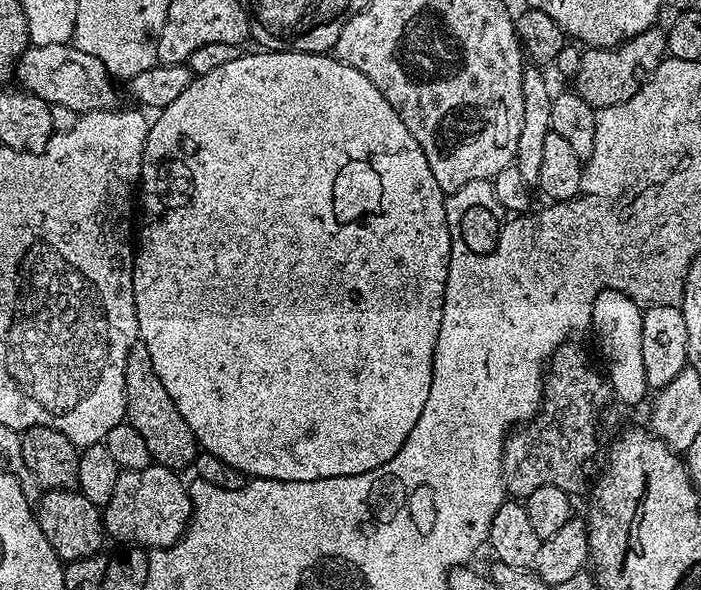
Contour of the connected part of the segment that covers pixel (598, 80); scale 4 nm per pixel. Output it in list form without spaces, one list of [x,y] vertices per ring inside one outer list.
[[[653,26],[634,38],[617,44],[615,48],[583,49],[583,60],[574,79],[574,91],[579,94],[591,108],[601,109],[618,106],[634,94],[654,74],[656,67],[666,58],[668,51],[668,34],[663,27]]]

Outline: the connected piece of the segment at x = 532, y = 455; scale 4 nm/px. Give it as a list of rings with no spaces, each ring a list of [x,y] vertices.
[[[561,346],[548,357],[543,369],[544,399],[540,402],[540,410],[531,420],[519,425],[508,433],[504,441],[504,453],[500,459],[502,466],[502,483],[505,493],[512,498],[527,498],[538,490],[538,486],[558,486],[558,490],[569,494],[577,494],[589,487],[588,467],[600,448],[600,440],[596,437],[596,427],[600,424],[600,411],[613,399],[611,388],[603,375],[596,373],[594,365],[580,348]]]

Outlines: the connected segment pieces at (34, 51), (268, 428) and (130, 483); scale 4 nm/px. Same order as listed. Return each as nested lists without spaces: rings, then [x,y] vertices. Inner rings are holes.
[[[71,43],[58,46],[38,46],[32,44],[20,56],[16,64],[16,75],[27,91],[33,92],[47,104],[67,106],[81,114],[86,112],[111,112],[121,103],[116,93],[117,81],[112,73],[94,58],[94,54],[86,54]]]
[[[255,50],[249,54],[241,54],[234,58],[234,62],[226,62],[226,66],[210,70],[210,74],[196,76],[186,86],[186,91],[181,94],[170,106],[159,109],[157,120],[151,121],[146,138],[146,150],[142,158],[140,171],[140,184],[144,193],[139,193],[138,200],[144,203],[144,233],[138,236],[138,251],[134,256],[132,277],[134,278],[134,302],[138,314],[140,327],[139,343],[150,350],[150,362],[154,362],[154,374],[166,386],[166,394],[170,394],[170,402],[178,406],[178,414],[186,418],[186,426],[194,434],[197,445],[204,448],[212,456],[217,456],[224,464],[229,464],[236,472],[245,472],[245,477],[258,480],[301,480],[314,482],[326,478],[342,478],[343,476],[357,476],[366,474],[394,458],[398,450],[402,450],[402,442],[410,438],[410,430],[414,430],[414,422],[422,414],[422,406],[426,406],[428,387],[432,381],[432,355],[438,342],[438,330],[442,322],[442,306],[446,294],[446,278],[448,267],[454,258],[454,250],[450,246],[450,234],[446,226],[446,194],[434,179],[434,170],[430,170],[430,162],[426,162],[426,154],[422,154],[422,146],[414,142],[414,134],[406,130],[406,122],[398,118],[394,106],[378,94],[366,74],[358,74],[341,60],[328,54],[314,52],[270,52]]]
[[[155,462],[142,470],[133,472],[121,471],[118,486],[114,486],[114,494],[110,502],[103,505],[104,531],[109,537],[121,540],[124,546],[139,546],[145,550],[153,548],[169,548],[177,544],[188,530],[188,523],[192,521],[192,499],[188,497],[188,484],[180,481],[175,471],[163,468]]]

